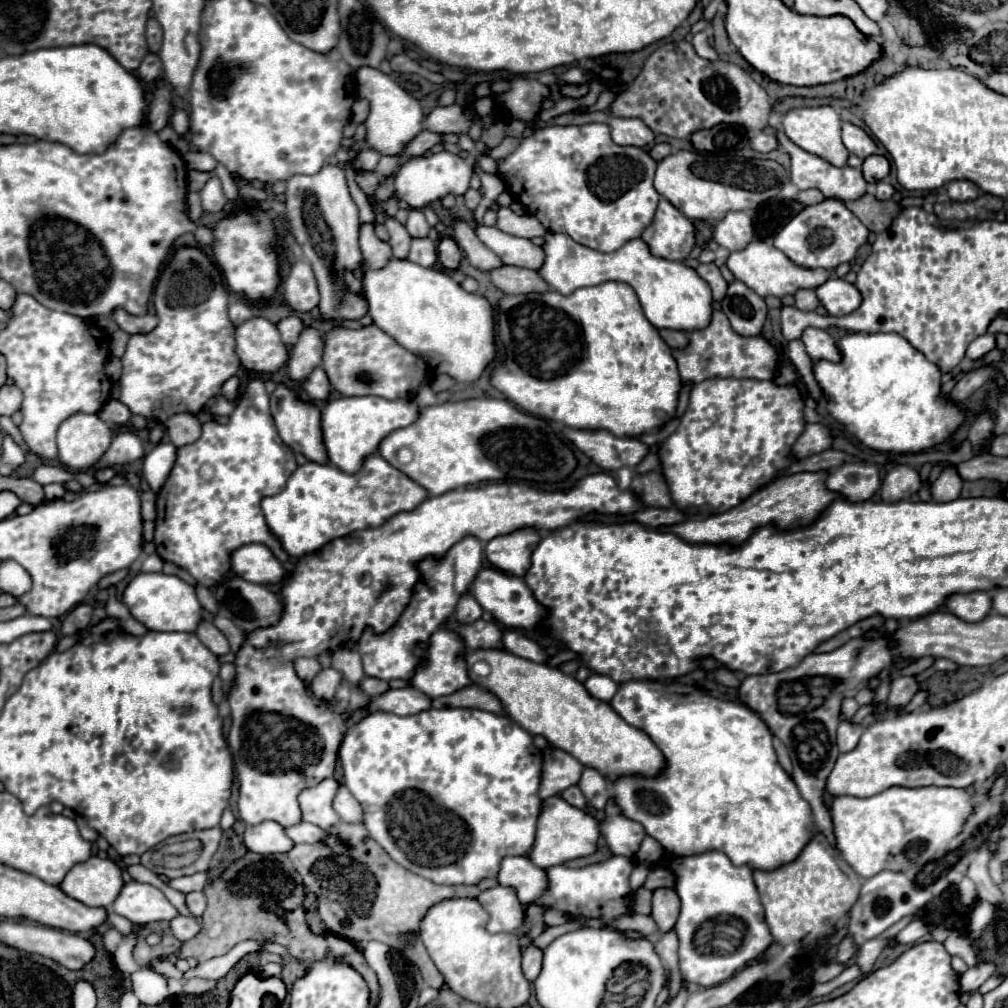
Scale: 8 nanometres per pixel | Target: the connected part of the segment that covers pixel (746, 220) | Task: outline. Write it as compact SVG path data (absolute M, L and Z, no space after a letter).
M731 211L715 223L713 241L729 251L743 249L743 245L747 245L751 239L753 239L753 225L747 213Z

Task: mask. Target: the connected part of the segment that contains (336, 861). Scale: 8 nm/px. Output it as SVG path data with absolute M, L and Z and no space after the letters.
M337 823L325 829L325 835L337 835L341 843L347 845L349 857L335 855L325 841L293 845L289 857L297 873L303 877L305 887L317 895L319 915L327 929L353 943L371 939L383 941L413 961L427 985L435 989L443 987L445 979L419 939L419 921L431 905L451 897L477 897L479 889L475 885L435 885L425 877L403 869L375 841L371 841L363 823Z

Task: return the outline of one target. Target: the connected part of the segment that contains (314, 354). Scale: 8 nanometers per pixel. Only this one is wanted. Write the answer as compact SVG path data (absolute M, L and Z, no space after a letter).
M305 325L299 335L299 341L291 347L287 363L291 379L301 381L303 377L307 377L307 373L311 373L315 365L321 365L321 355L323 355L323 335L319 333L319 329Z

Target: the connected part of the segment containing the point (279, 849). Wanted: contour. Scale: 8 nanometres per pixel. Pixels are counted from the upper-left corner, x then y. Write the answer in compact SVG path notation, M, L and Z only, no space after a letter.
M263 821L247 827L243 843L253 853L287 853L293 845L293 841L283 833L283 827L275 821Z

